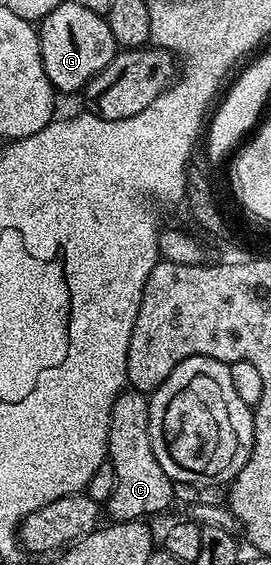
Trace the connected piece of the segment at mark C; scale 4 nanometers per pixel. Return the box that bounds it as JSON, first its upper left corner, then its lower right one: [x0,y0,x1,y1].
[106,390,174,521]

